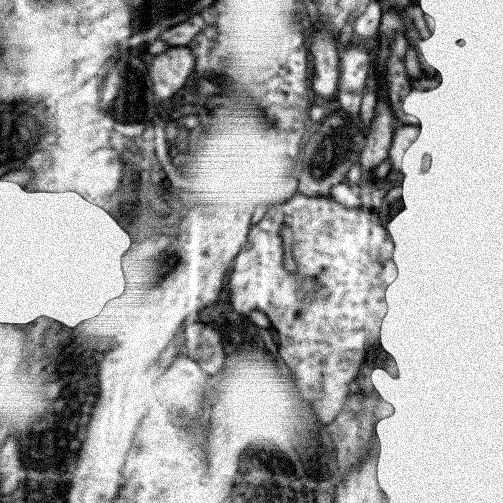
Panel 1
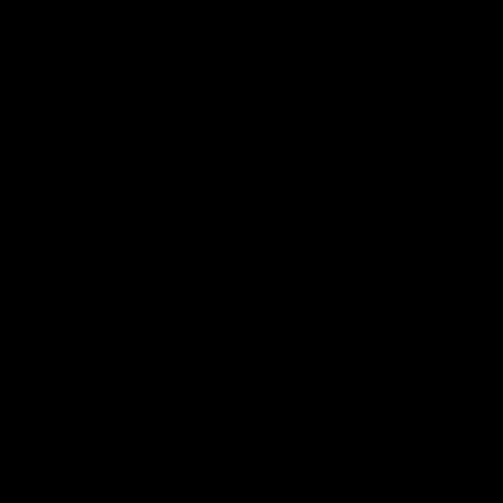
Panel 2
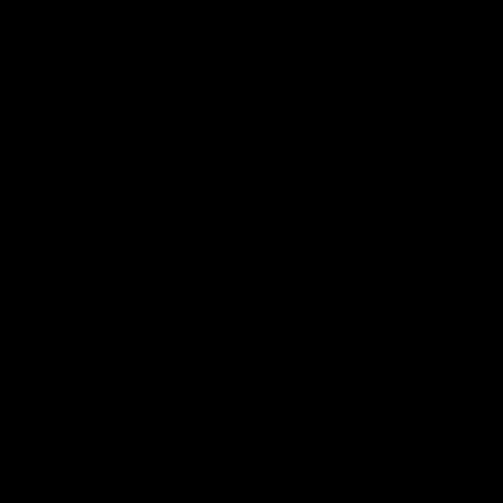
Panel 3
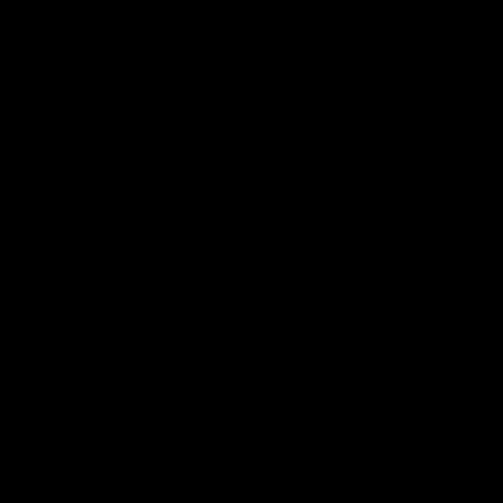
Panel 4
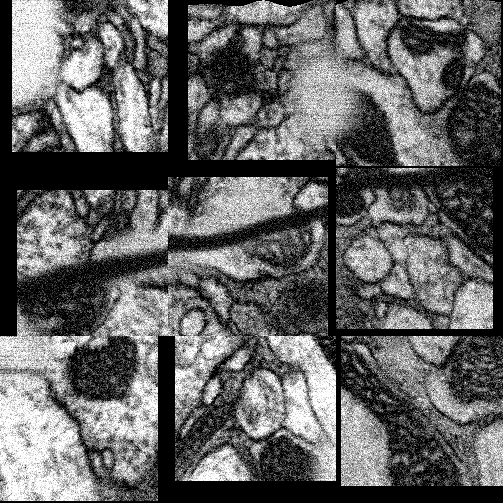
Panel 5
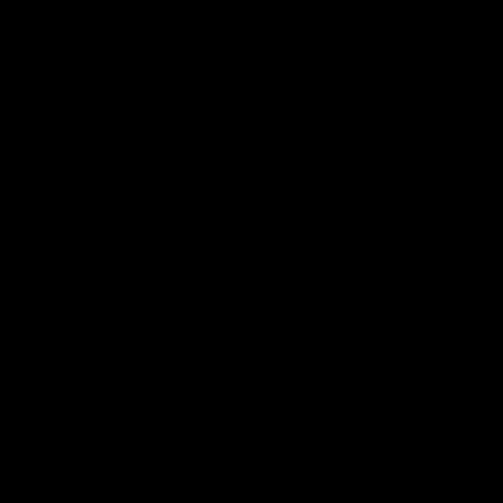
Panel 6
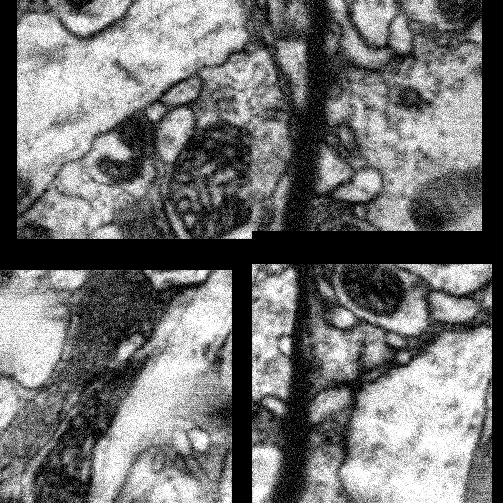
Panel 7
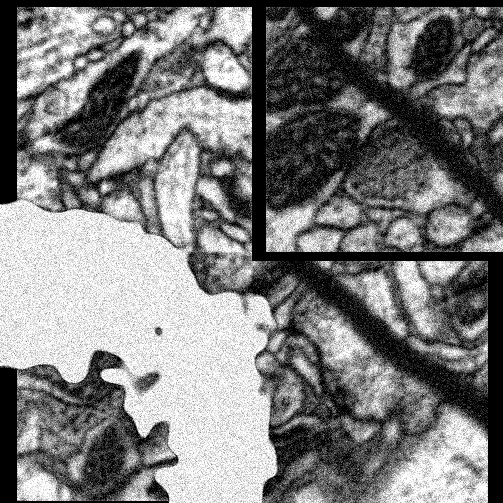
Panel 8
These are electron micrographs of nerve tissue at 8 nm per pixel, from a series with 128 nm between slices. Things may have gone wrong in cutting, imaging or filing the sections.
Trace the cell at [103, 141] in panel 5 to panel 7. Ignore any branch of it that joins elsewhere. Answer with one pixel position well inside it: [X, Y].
[371, 13]

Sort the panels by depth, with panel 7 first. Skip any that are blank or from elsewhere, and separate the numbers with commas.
7, 1, 5, 8

